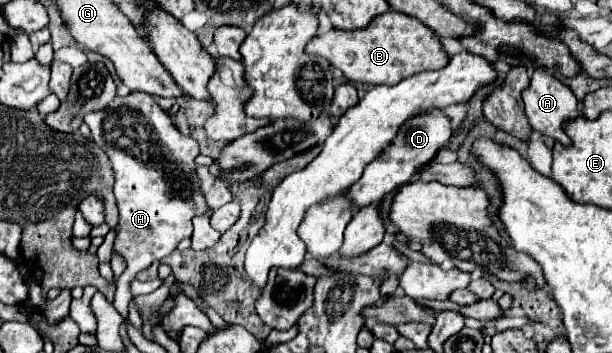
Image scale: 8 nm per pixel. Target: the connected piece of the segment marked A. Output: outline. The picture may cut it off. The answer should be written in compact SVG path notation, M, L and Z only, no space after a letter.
M536 69L532 75L532 81L530 81L530 87L522 93L522 99L524 99L524 107L526 107L526 117L534 131L538 131L546 137L552 137L554 141L558 141L562 145L570 145L570 137L564 131L564 123L578 117L578 99L574 97L570 87L560 83L548 71Z

